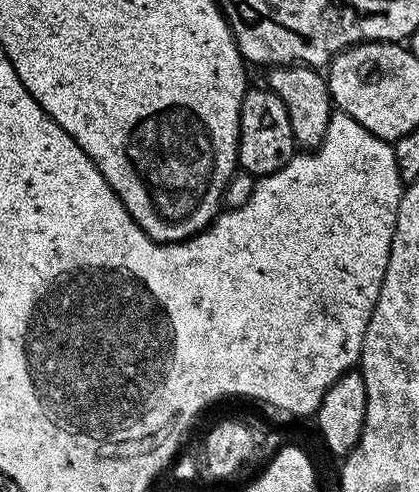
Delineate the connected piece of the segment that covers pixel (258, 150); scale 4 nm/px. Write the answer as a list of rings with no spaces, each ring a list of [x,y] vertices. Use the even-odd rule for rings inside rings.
[[[251,87],[247,91],[242,109],[240,110],[240,122],[238,123],[238,163],[241,171],[250,172],[256,178],[276,174],[296,154],[294,135],[292,134],[292,122],[288,122],[288,110],[284,110],[284,102],[269,87]]]

